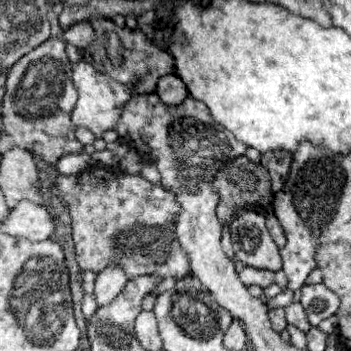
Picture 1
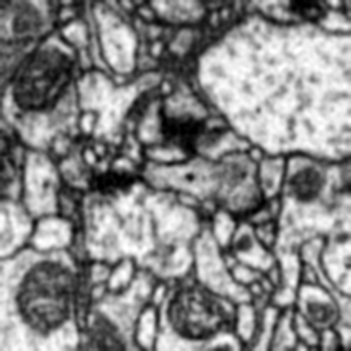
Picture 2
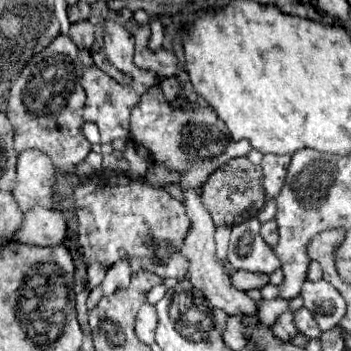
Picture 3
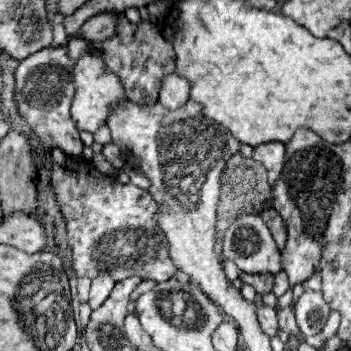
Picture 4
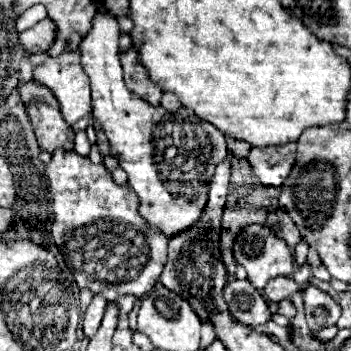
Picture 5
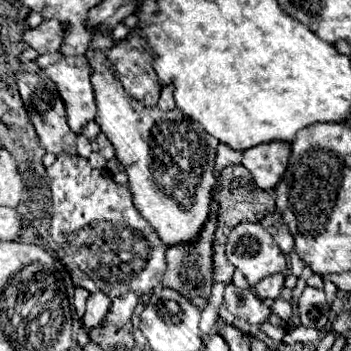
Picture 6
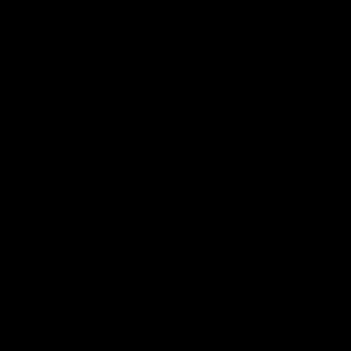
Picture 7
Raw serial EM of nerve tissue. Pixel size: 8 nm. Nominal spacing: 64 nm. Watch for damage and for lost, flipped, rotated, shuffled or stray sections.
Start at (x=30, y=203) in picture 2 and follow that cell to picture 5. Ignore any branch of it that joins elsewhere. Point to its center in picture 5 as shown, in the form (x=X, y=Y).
(x=3, y=195)

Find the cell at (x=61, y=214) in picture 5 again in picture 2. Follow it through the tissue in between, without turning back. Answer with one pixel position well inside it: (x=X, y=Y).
(x=132, y=220)

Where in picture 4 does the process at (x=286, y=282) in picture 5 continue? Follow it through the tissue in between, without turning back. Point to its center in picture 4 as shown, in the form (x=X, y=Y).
(x=263, y=284)

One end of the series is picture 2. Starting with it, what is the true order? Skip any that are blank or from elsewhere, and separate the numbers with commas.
2, 3, 1, 4, 6, 5

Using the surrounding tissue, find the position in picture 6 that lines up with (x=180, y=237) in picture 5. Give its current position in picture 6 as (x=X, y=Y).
(x=176, y=238)

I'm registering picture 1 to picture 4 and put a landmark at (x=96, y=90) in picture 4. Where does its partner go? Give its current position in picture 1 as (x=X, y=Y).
(x=92, y=92)

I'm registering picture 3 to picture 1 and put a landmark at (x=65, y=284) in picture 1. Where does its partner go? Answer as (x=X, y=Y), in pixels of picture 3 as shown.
(x=67, y=289)

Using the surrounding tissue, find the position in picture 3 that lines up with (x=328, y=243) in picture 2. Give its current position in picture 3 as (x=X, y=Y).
(x=330, y=237)

